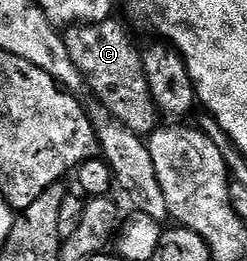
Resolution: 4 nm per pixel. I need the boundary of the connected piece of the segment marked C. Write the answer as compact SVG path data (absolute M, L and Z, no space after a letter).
M117 20L67 26L64 30L68 56L82 74L85 85L95 94L103 110L134 134L149 136L159 129L160 115L144 76L142 51Z

